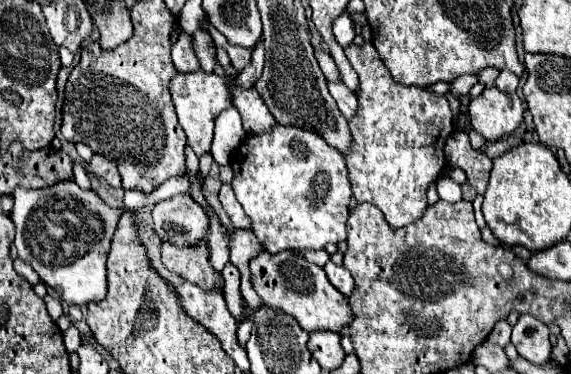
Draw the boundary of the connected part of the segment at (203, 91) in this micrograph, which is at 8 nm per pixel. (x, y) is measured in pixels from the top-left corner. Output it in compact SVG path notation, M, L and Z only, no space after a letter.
M202 70L176 74L170 80L170 96L172 96L172 102L176 106L180 126L186 132L188 144L192 146L192 150L196 154L210 152L210 144L212 144L212 136L214 136L214 122L222 110L232 106L230 92L226 88L226 80L216 76L216 74L206 74Z

